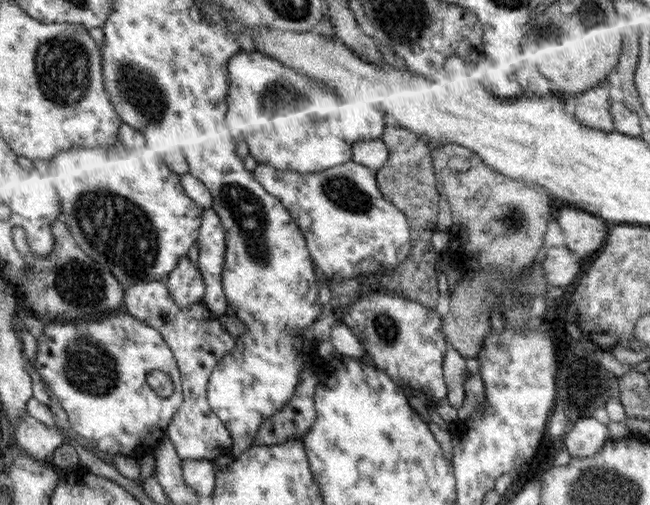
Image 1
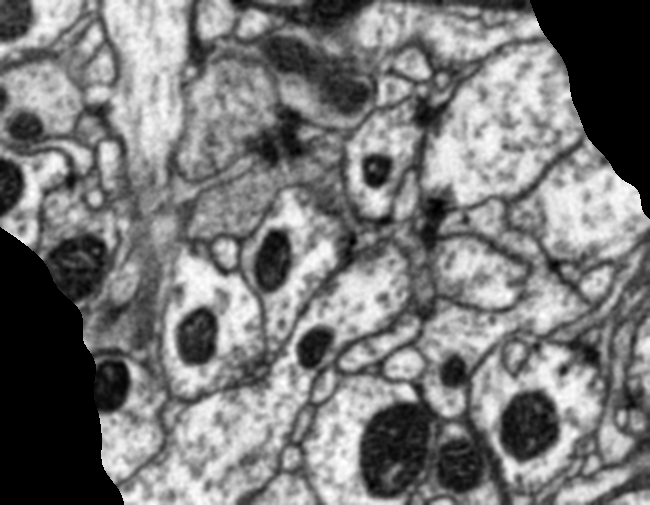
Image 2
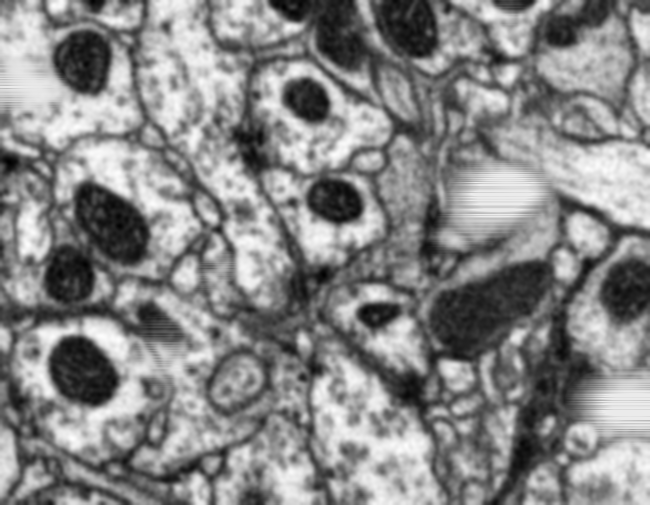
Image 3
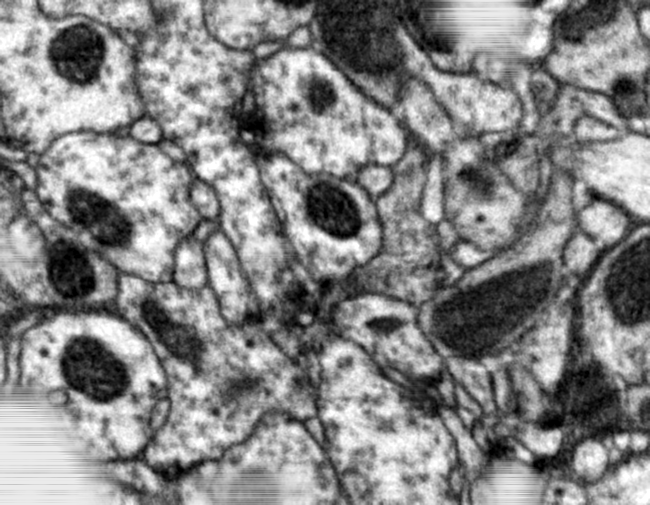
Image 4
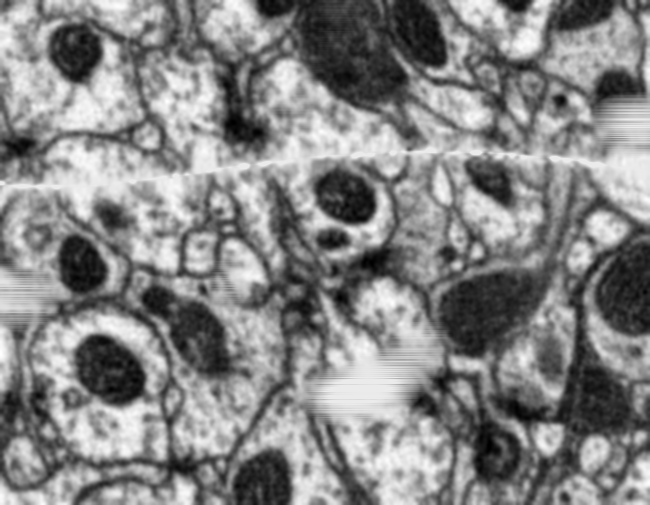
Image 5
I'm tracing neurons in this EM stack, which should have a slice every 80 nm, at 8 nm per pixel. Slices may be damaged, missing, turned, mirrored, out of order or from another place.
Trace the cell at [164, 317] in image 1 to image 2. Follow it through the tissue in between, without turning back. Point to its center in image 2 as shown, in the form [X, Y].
[454, 334]

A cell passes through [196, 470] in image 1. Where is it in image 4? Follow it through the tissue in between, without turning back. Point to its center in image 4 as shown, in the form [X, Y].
[197, 504]

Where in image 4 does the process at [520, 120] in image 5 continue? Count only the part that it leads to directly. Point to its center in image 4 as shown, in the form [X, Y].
[520, 73]

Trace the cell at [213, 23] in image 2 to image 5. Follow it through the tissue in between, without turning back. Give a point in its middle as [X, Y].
[607, 229]

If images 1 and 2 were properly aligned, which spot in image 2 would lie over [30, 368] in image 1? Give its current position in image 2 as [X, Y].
[556, 485]

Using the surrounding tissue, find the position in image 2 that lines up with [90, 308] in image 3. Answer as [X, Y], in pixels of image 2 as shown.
[470, 436]

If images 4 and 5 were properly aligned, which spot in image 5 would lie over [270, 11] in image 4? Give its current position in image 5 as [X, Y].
[258, 20]

